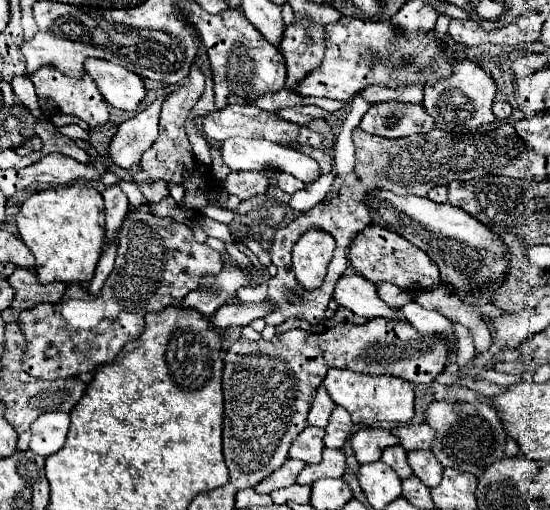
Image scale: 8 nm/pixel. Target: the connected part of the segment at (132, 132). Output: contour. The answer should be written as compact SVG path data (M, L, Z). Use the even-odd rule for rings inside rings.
M165 97L155 99L151 105L147 105L143 111L139 111L135 117L127 119L119 125L117 135L113 137L109 145L109 159L123 167L131 169L139 165L141 155L157 141L157 123L159 123L159 111Z

